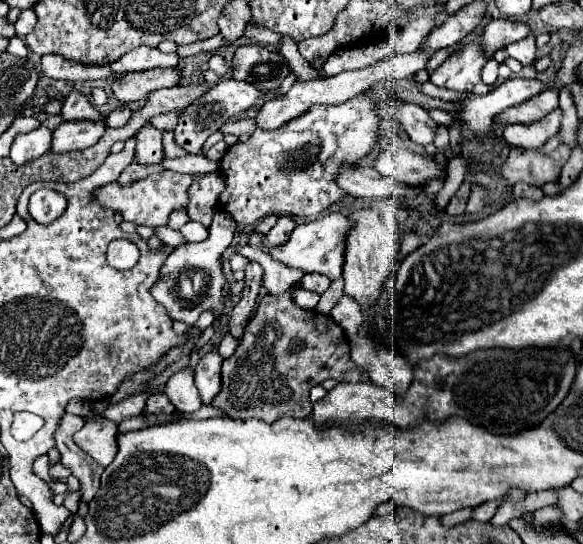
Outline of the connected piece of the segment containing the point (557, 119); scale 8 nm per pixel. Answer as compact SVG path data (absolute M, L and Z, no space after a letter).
M555 108L549 112L543 120L533 122L533 124L513 124L505 126L503 130L503 140L511 146L521 146L521 148L541 148L551 136L555 136L561 128L561 118L563 110Z

